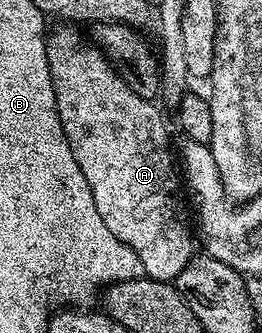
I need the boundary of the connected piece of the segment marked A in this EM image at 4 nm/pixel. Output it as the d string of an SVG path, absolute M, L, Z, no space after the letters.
M58 26L46 37L46 57L50 77L54 79L56 110L60 126L64 126L68 146L72 146L72 158L76 158L76 166L80 166L84 178L88 178L88 190L92 190L92 202L96 202L96 210L100 210L104 226L108 226L117 240L134 251L142 264L142 272L154 280L177 281L180 270L184 270L196 255L196 240L194 236L190 237L192 224L190 220L186 221L182 204L178 201L180 176L176 171L175 153L170 153L166 124L151 101L141 100L126 85L101 47L86 48L78 32L81 31L74 26Z

